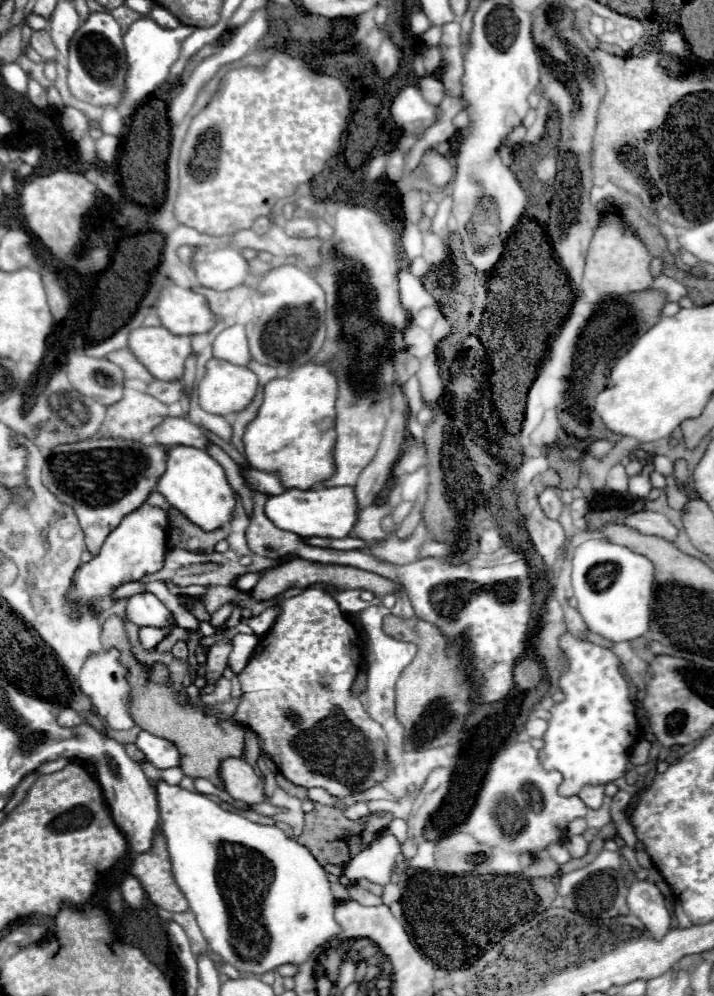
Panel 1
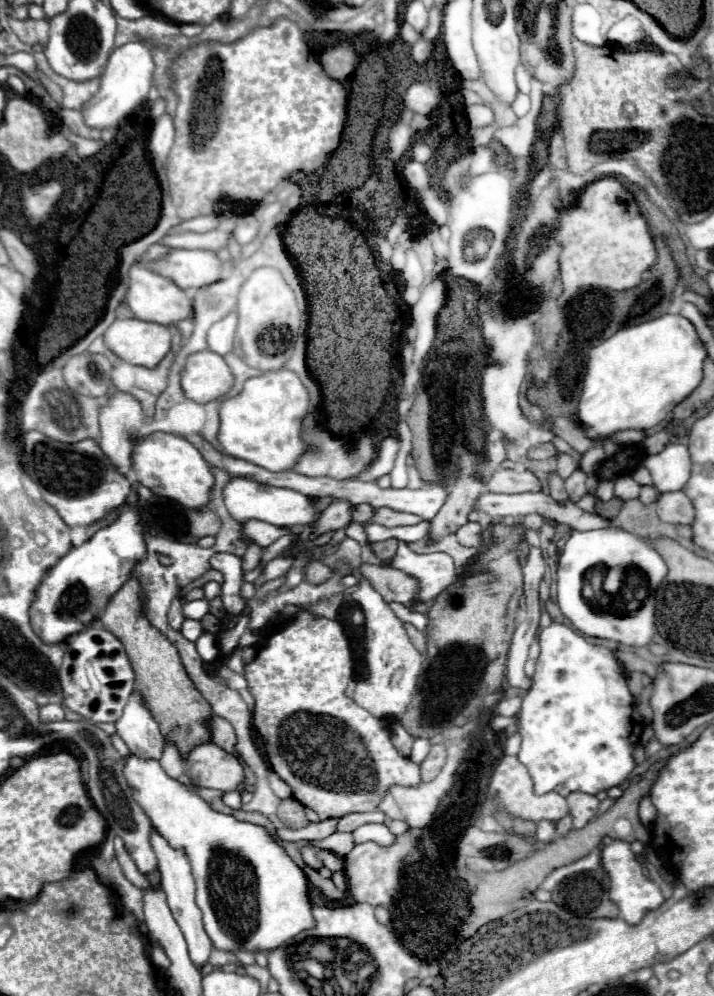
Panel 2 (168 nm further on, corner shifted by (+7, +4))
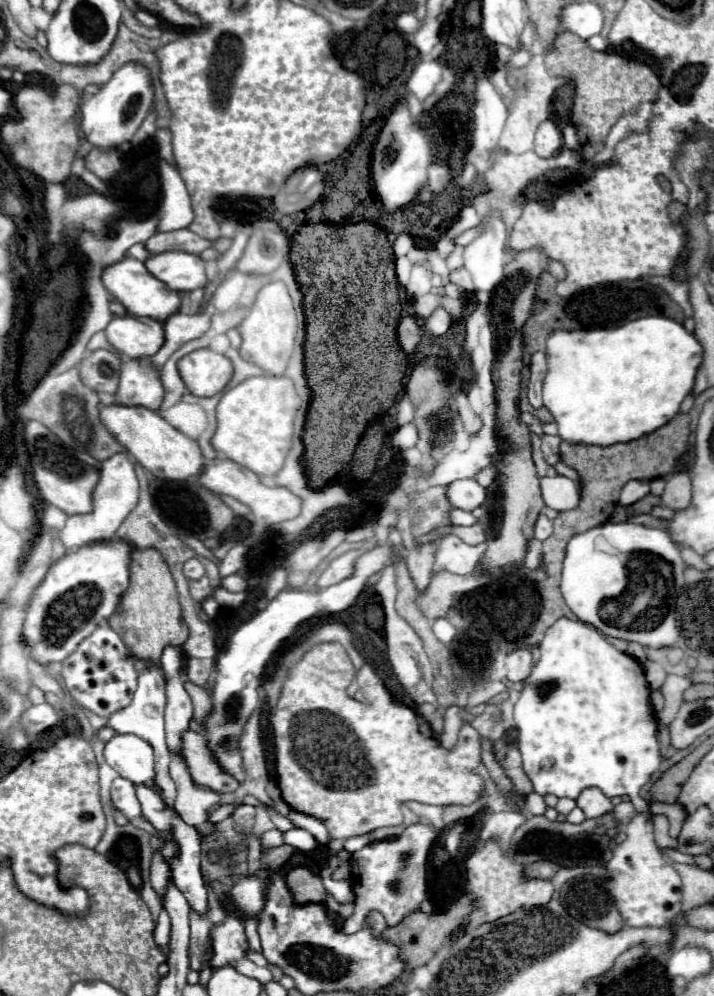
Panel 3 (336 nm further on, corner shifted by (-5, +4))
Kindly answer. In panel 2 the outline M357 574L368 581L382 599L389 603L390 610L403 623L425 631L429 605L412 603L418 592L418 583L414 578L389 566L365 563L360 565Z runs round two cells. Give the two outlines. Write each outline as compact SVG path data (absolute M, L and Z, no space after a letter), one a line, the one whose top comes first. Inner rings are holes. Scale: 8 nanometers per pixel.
M362 563L357 574L368 581L386 603L400 602L417 612L427 613L429 605L412 603L418 592L418 583L404 572L389 566Z
M400 602L389 603L390 610L396 614L403 623L412 625L418 630L425 631L427 625L427 613L420 613Z

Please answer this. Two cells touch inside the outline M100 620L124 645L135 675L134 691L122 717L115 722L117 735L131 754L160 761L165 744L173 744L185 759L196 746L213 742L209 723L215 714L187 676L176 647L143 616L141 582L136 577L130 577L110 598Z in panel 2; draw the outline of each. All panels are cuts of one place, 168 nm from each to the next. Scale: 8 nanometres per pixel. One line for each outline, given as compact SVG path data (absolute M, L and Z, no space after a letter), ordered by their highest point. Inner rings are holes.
M130 577L110 598L100 620L124 645L135 675L133 692L142 696L167 744L173 744L185 759L196 746L213 742L209 723L215 714L187 676L176 647L143 616L141 582L136 577Z
M133 692L124 707L124 713L115 722L117 735L122 738L132 755L143 760L158 760L164 752L167 740L157 722L145 707L142 696Z

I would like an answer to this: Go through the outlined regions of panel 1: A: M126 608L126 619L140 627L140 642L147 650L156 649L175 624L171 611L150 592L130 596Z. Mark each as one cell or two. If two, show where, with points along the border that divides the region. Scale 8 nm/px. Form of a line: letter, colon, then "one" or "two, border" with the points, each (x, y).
A: two, border (172, 617), (165, 625), (160, 627), (153, 625), (140, 627)

